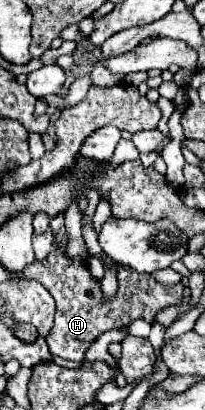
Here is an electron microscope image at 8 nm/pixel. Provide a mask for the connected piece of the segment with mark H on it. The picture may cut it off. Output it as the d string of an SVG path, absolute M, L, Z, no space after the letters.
M60 228L50 254L44 260L36 260L34 264L18 272L20 278L32 278L40 282L56 300L54 326L48 334L48 348L52 354L82 362L86 350L100 334L114 328L126 328L130 320L138 320L138 318L152 324L162 308L174 306L182 296L184 290L182 284L162 286L150 274L138 274L136 270L120 266L116 296L104 298L100 280L96 280L88 270L88 258L70 258L66 254L66 244L68 244L66 228Z

